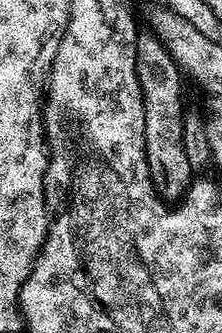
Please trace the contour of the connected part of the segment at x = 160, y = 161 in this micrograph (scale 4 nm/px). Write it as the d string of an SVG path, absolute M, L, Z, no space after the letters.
M148 29L141 30L136 37L136 72L144 102L144 148L152 186L161 199L179 201L194 179L194 172L186 159L186 150L183 149L186 105L184 91L180 88L182 72L174 57L170 57L165 49L164 42Z

